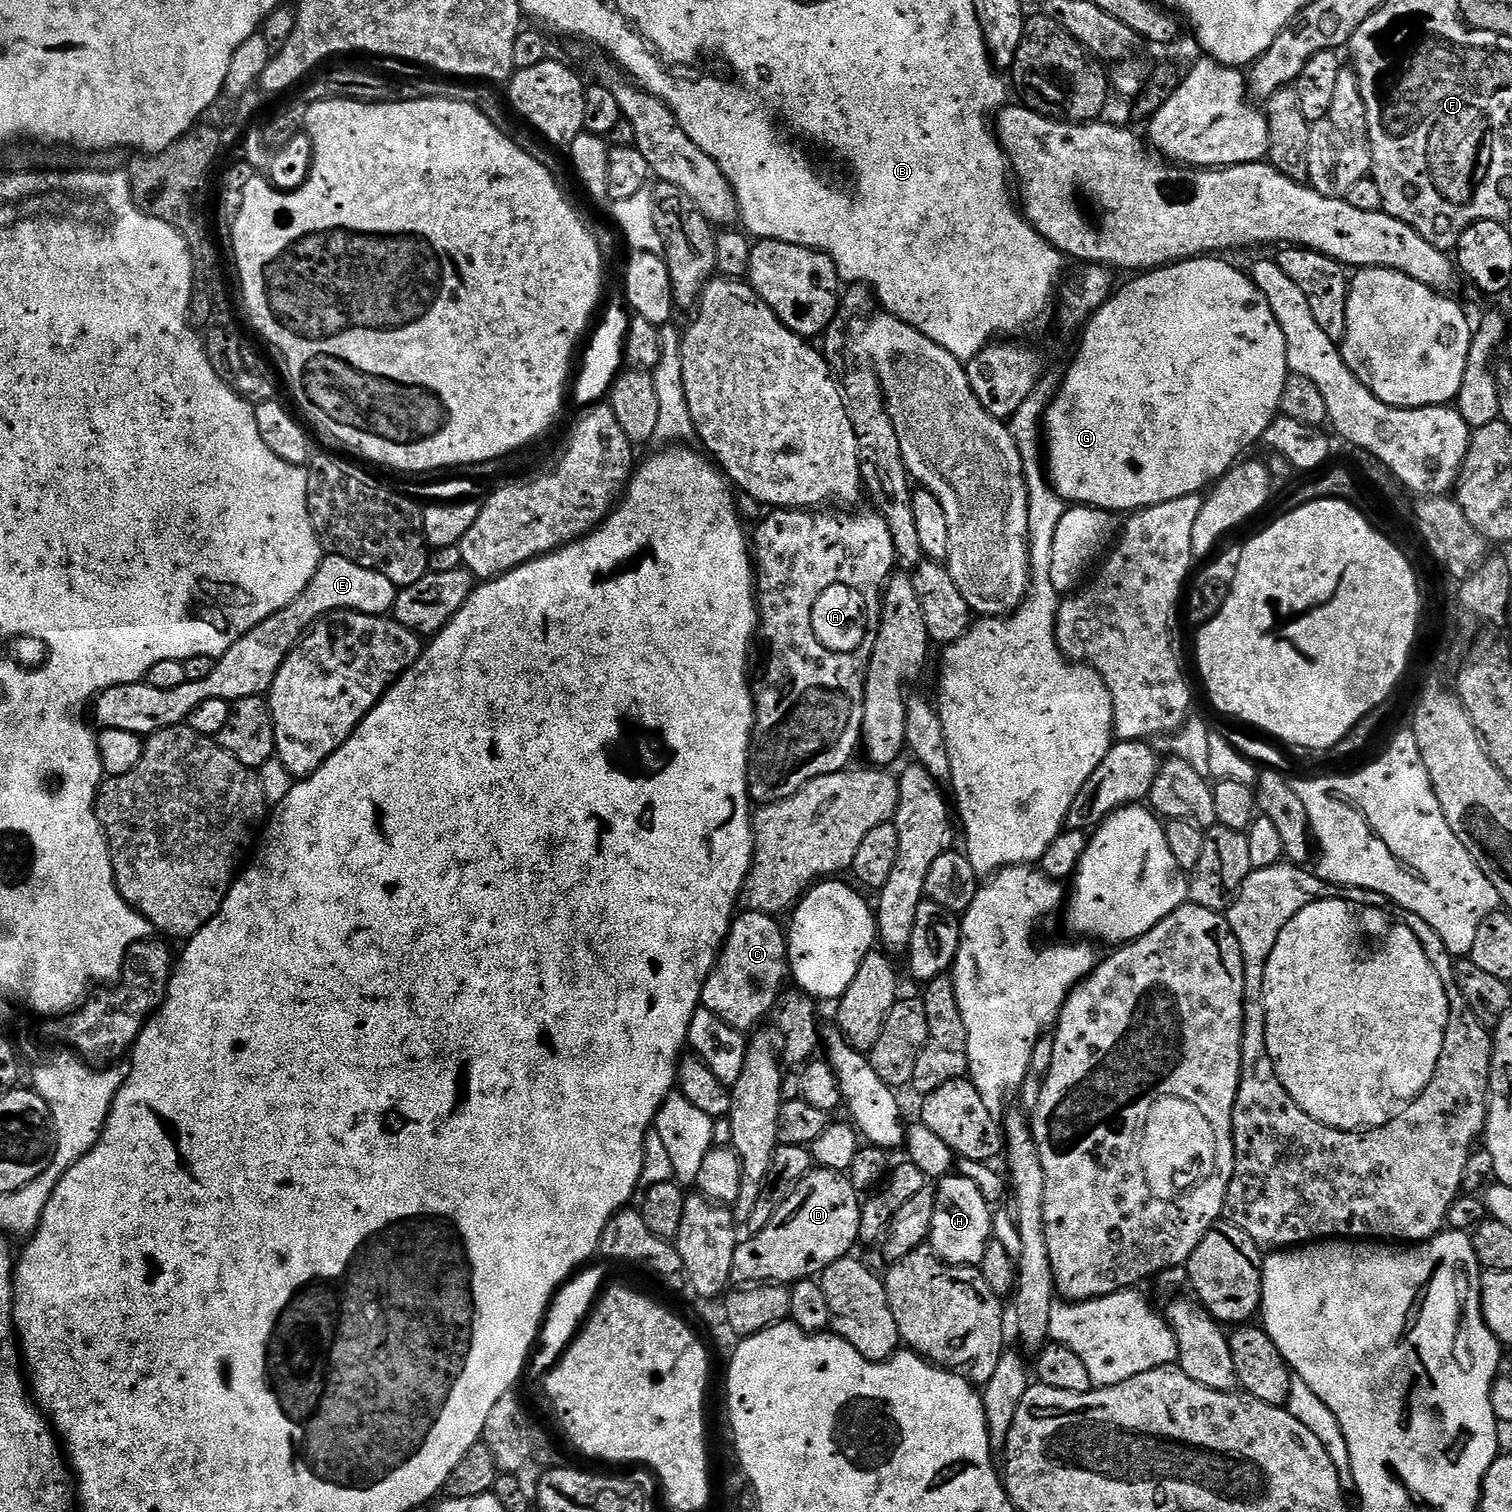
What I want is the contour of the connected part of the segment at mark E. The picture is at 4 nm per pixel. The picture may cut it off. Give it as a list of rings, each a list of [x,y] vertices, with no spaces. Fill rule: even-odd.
[[[325,555],[314,578],[310,578],[306,590],[302,590],[298,599],[238,638],[238,642],[234,642],[234,646],[230,646],[230,650],[226,650],[226,654],[217,659],[214,670],[210,670],[208,677],[188,680],[182,686],[174,686],[174,690],[158,690],[158,686],[141,682],[110,686],[110,690],[101,692],[94,701],[99,727],[126,730],[135,736],[147,738],[158,730],[185,723],[193,710],[210,698],[235,702],[267,693],[282,662],[286,662],[288,655],[296,649],[296,645],[320,617],[329,616],[331,612],[361,612],[383,616],[395,609],[397,591],[396,584],[390,582],[386,574],[358,566],[358,562],[350,562],[350,558]]]

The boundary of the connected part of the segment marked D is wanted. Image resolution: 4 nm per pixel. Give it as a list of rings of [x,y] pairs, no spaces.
[[[816,1166],[792,1186],[792,1193],[773,1210],[764,1229],[737,1243],[732,1267],[732,1280],[737,1285],[775,1282],[791,1286],[845,1259],[858,1244],[862,1196],[845,1173]]]

